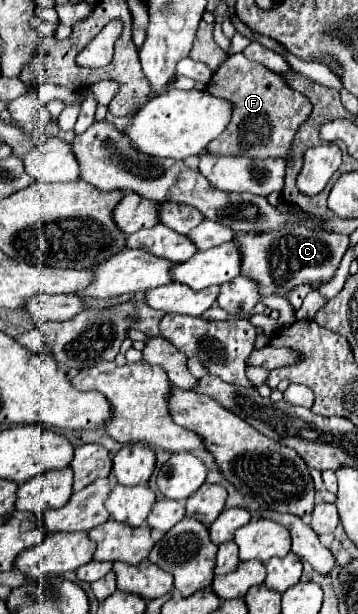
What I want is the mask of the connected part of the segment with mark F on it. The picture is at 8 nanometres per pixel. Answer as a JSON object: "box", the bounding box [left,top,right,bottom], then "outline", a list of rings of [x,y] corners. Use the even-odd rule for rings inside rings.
{"box":[208,54,310,158],"outline":[[[244,54],[230,56],[214,74],[208,84],[208,92],[216,98],[230,100],[232,118],[226,130],[208,144],[214,154],[246,154],[250,158],[290,158],[294,134],[310,116],[310,100],[294,92],[282,78],[266,66],[246,60]]]}

